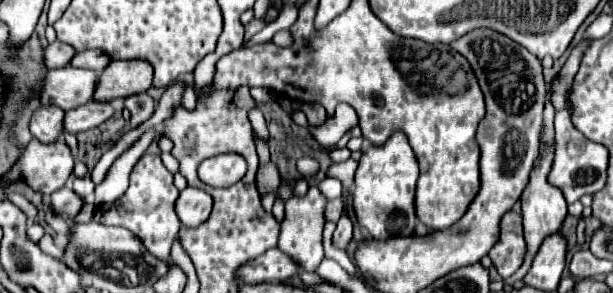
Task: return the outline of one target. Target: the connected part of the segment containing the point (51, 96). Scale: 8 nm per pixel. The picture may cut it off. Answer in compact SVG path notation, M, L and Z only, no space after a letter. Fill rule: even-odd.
M68 65L48 71L46 83L42 87L42 103L70 111L92 99L96 83L96 73L88 69L76 69Z

